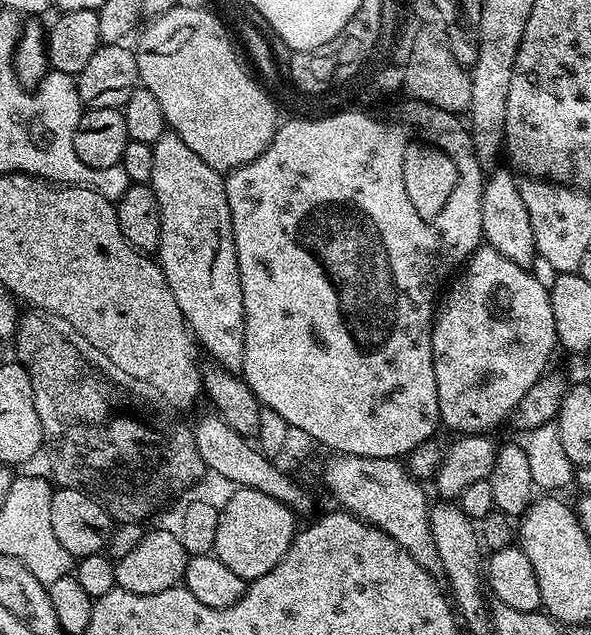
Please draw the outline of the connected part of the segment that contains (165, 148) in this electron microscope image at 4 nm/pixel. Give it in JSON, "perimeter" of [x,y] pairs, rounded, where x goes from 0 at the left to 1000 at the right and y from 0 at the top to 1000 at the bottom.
{"perimeter":[[[281,208],[257,227],[255,283],[250,291],[262,302],[272,342],[272,381],[262,395],[272,416],[272,427],[310,491],[313,509],[338,545],[355,557],[359,569],[381,583],[406,586],[411,580],[415,553],[415,493],[411,491],[411,454],[401,420],[401,398],[394,376],[391,328],[384,321],[381,280],[376,269],[360,268],[357,258],[337,252],[301,211]]]}

